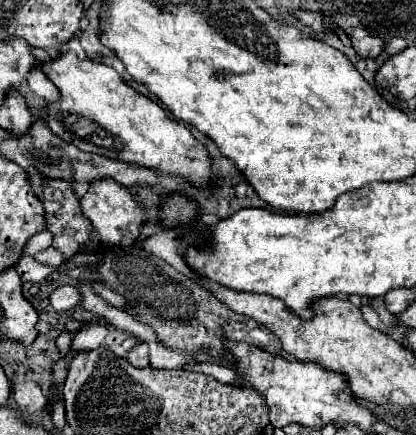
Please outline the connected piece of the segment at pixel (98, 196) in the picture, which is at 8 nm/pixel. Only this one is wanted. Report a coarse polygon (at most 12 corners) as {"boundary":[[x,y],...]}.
{"boundary":[[112,177],[80,199],[102,243],[136,243],[142,203]]}

